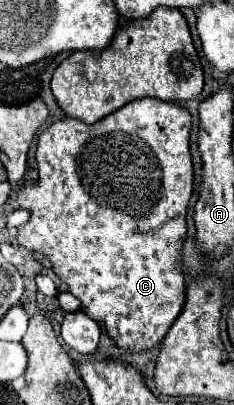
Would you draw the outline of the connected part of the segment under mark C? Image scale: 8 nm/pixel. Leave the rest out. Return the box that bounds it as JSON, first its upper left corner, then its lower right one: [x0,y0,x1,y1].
[17,98,193,352]

